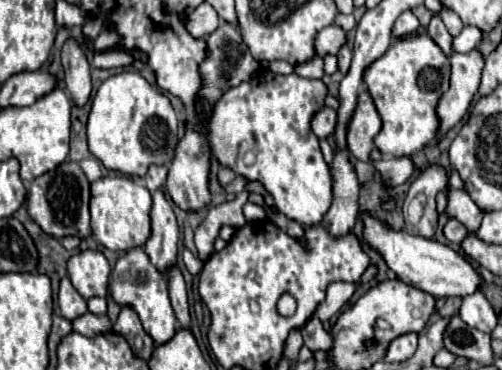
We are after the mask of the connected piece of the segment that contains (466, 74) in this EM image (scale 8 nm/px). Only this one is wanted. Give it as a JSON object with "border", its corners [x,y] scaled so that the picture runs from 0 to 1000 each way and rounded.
{"border":[[[940,135],[928,146],[900,141],[900,211],[892,249],[873,276],[873,319],[876,319],[876,357],[873,378],[916,330],[916,319],[932,303],[932,286],[952,249],[956,200],[964,184],[964,157],[956,135]]]}

